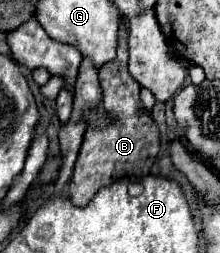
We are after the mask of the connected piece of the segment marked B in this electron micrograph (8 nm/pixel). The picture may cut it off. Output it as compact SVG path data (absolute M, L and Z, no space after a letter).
M120 27L118 35L118 55L114 61L108 61L100 67L100 85L104 89L102 109L110 115L110 125L90 127L84 135L78 161L74 167L72 183L68 195L74 205L86 205L100 187L110 185L116 177L126 177L134 173L134 177L142 177L150 173L154 159L158 157L160 139L158 125L152 115L144 109L140 101L140 85L128 71L128 27Z

